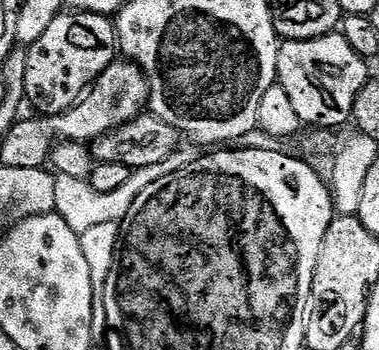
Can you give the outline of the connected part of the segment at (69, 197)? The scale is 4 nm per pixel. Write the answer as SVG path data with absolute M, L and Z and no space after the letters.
M182 147L161 163L132 170L127 183L123 183L123 187L117 188L116 191L95 191L95 187L86 179L75 179L71 175L57 173L53 181L52 208L63 219L67 219L71 231L79 234L86 233L89 228L96 227L99 223L120 223L124 221L127 211L131 211L131 203L135 203L135 199L139 199L139 195L143 195L143 191L147 191L147 187L151 183L155 183L155 179L163 179L163 175L171 175L183 167L195 163L203 156L200 148L189 148L193 149Z

